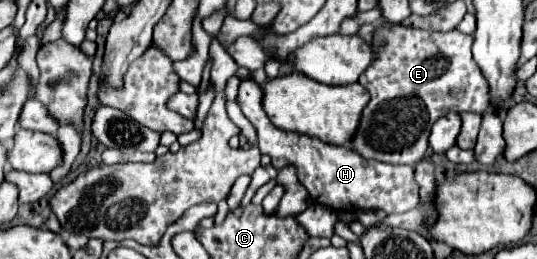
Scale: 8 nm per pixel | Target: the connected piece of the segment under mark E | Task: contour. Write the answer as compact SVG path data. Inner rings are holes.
M400 24L374 30L374 52L378 54L372 66L360 76L360 84L370 92L370 104L362 112L360 128L352 146L360 156L386 164L416 164L426 156L432 124L446 112L478 112L484 114L490 106L488 84L472 58L472 36L450 32L428 32L404 28Z

